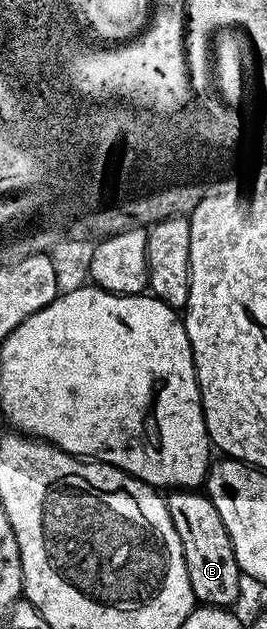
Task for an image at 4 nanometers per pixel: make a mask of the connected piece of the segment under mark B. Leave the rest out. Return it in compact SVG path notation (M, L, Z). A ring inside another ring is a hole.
M191 489L169 492L166 500L170 523L174 523L174 531L178 531L182 555L186 559L186 575L190 575L190 587L197 602L204 607L232 607L240 597L242 574L218 507L214 507L207 492Z

